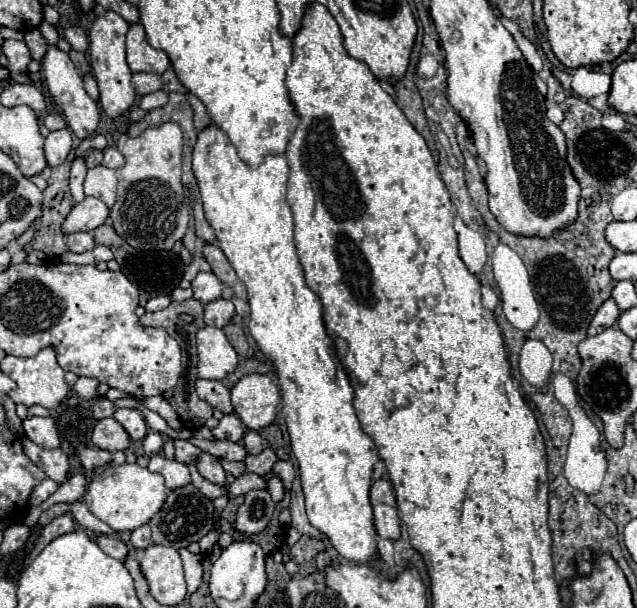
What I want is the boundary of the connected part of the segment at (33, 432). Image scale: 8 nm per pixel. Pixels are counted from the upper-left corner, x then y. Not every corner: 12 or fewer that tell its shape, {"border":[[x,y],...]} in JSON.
{"border":[[28,416],[24,432],[42,448],[58,448],[52,418]]}

